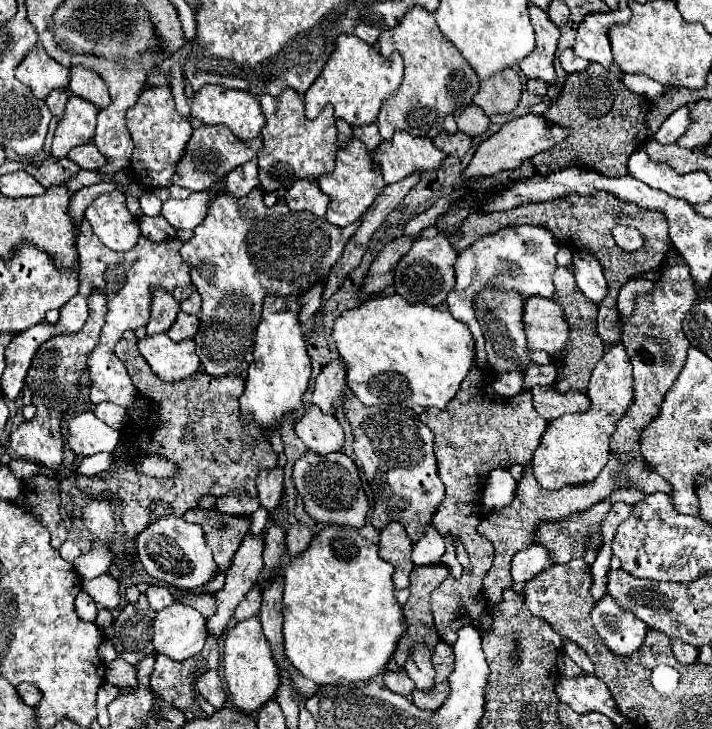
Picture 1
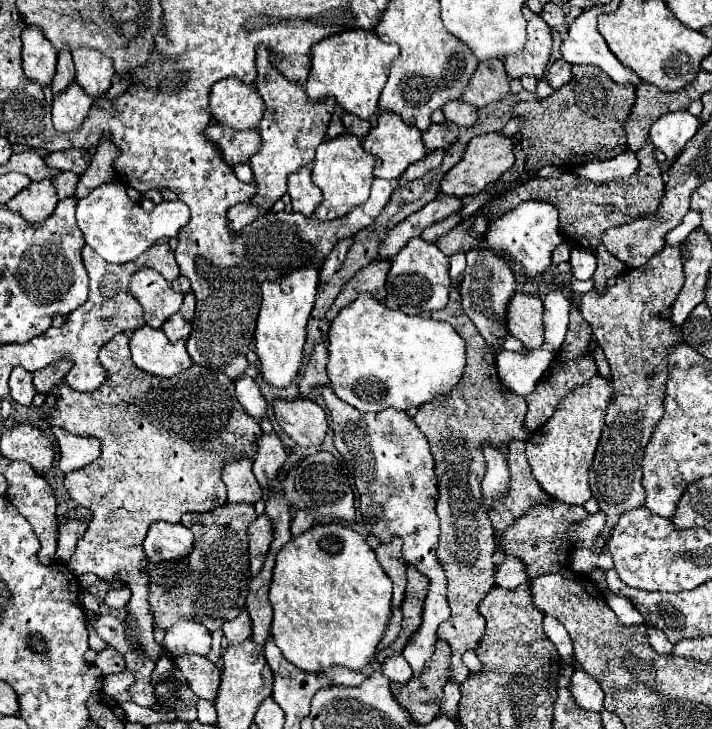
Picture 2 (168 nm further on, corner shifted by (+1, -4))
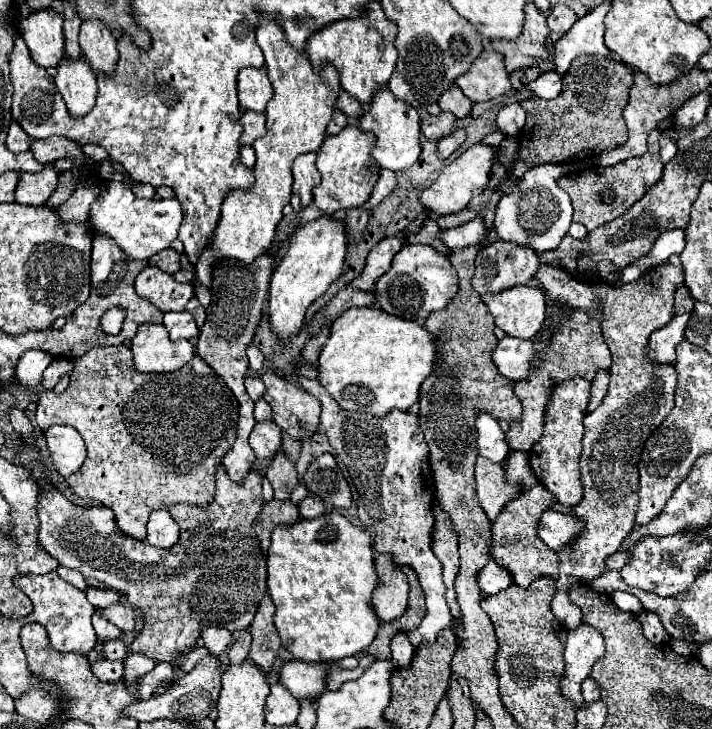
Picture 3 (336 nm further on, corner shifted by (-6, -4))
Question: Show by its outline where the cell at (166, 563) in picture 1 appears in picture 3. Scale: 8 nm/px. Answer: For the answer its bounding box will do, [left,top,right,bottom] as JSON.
[146,509,180,549]

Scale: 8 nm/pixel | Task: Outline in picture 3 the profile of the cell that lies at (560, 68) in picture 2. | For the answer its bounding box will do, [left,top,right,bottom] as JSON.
[528,71,562,99]

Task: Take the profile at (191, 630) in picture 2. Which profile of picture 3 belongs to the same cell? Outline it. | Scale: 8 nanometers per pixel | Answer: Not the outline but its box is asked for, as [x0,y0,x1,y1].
[202,627,234,655]

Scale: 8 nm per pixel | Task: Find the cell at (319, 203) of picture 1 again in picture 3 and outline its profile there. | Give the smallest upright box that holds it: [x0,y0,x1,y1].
[292,153,320,207]

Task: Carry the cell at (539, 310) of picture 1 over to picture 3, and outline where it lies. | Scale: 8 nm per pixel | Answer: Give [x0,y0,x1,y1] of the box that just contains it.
[480,285,546,339]

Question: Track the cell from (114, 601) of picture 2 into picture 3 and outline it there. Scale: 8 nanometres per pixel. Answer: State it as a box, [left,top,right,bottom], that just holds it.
[86,587,120,609]

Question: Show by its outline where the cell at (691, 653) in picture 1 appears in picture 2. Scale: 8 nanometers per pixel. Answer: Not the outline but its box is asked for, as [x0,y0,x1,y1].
[647,625,673,655]

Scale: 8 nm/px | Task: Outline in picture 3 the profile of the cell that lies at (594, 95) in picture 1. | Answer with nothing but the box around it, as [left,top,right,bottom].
[512,55,632,177]

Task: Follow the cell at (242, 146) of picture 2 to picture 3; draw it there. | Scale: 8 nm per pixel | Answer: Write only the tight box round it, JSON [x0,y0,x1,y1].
[240,111,266,145]

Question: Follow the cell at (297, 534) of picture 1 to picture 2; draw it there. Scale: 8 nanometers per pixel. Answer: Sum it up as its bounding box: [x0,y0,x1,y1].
[291,511,313,537]

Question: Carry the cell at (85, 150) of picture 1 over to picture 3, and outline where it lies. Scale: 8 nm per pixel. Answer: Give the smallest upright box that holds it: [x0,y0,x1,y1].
[30,135,86,169]

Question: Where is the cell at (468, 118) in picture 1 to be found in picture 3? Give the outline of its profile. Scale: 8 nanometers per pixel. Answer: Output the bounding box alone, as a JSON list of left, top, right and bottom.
[438,83,472,119]

